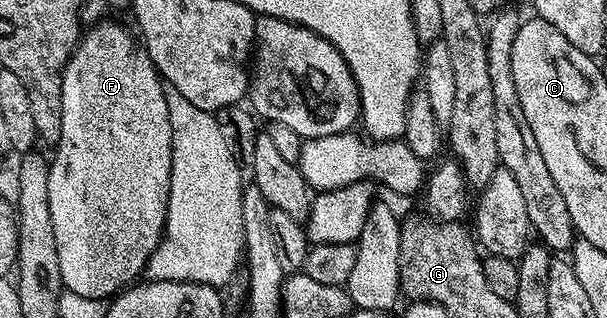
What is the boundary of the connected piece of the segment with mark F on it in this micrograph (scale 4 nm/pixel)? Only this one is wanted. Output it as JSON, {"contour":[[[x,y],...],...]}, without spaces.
{"contour":[[[103,19],[91,24],[82,34],[73,55],[62,72],[62,122],[58,149],[50,161],[48,175],[48,207],[52,211],[52,232],[56,235],[56,255],[60,263],[60,275],[65,292],[84,295],[88,299],[110,299],[116,291],[143,276],[152,251],[162,241],[162,232],[166,229],[168,211],[168,191],[172,179],[172,123],[168,119],[168,103],[164,82],[158,75],[158,69],[146,53],[146,47],[133,32],[129,33],[122,25],[111,19]]]}

